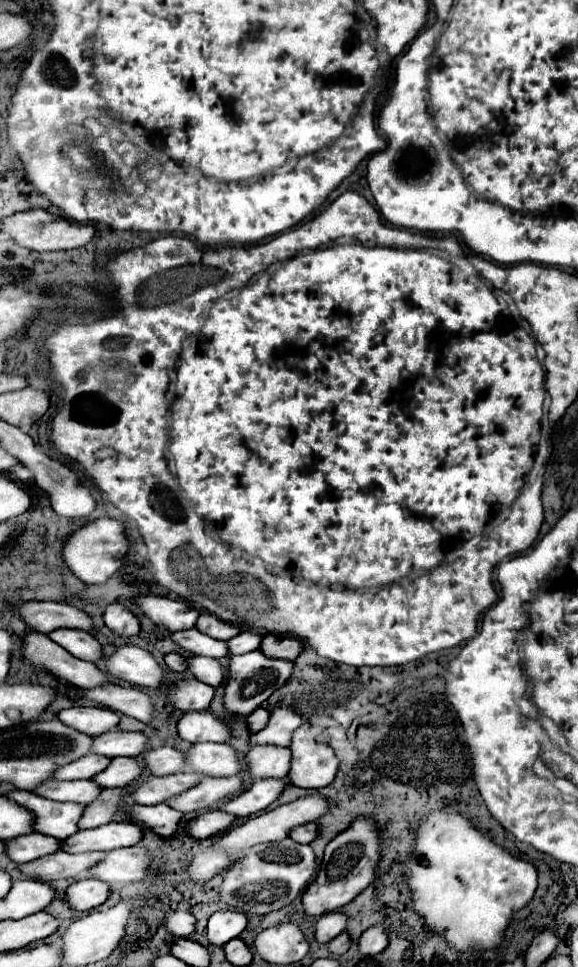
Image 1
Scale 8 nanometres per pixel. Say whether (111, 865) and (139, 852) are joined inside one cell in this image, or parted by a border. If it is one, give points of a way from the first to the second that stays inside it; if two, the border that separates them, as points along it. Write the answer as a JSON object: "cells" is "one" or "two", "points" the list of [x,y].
{"cells":"one","points":[[135,861]]}

